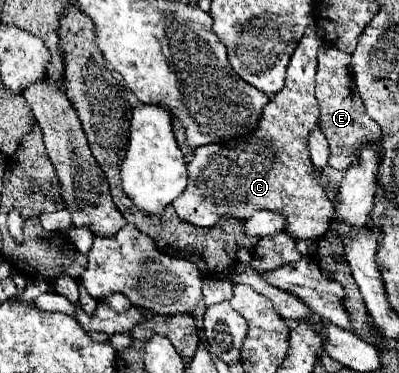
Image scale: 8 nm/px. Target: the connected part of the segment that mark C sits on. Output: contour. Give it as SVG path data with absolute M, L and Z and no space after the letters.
M305 31L287 67L285 87L265 105L257 129L235 143L211 143L193 149L185 191L173 201L179 219L197 227L213 227L221 219L245 219L253 211L279 211L287 219L287 233L299 239L323 237L333 219L333 203L313 177L309 133L319 125L315 101L317 49L321 41Z

